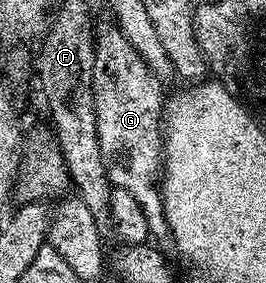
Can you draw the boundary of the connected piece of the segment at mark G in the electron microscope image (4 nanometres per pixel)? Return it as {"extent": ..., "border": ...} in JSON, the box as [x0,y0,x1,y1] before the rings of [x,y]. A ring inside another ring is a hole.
{"extent":[93,30,174,253],"border":[[[112,30],[98,34],[93,48],[93,96],[99,149],[109,170],[110,184],[127,189],[139,201],[152,242],[161,252],[169,253],[174,250],[173,234],[167,225],[159,186],[163,170],[163,108],[167,102],[166,96],[161,96],[163,83],[147,69],[147,61],[139,57],[135,45],[123,37],[121,30]]]}

